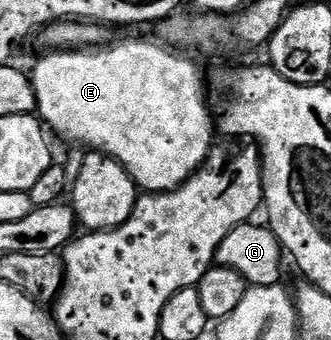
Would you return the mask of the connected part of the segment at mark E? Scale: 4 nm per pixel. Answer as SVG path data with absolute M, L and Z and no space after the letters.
M128 40L103 50L52 50L30 72L39 119L62 139L73 140L73 145L112 157L145 193L172 192L182 186L213 151L214 113L206 95L205 77L200 77L194 61L179 56L184 54L155 43Z

